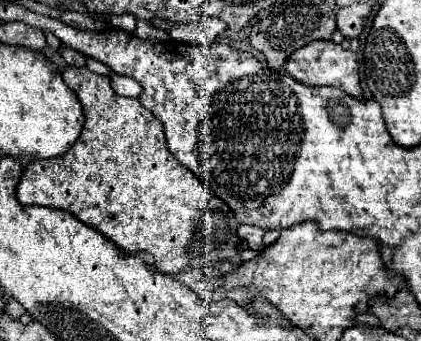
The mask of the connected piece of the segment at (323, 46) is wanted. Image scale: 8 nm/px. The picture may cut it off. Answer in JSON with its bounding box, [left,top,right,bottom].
[285,41,363,99]

